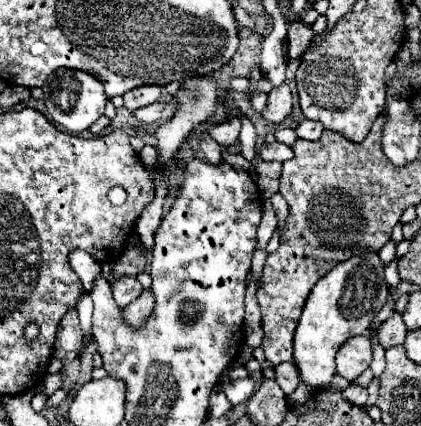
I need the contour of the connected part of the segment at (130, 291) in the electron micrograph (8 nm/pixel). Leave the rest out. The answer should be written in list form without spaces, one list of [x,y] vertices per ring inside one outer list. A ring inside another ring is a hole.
[[[131,278],[131,280],[125,280],[125,284],[111,284],[111,292],[113,292],[113,298],[115,302],[119,304],[119,308],[125,308],[127,304],[131,304],[133,300],[137,300],[139,292],[141,292],[141,284]],[[131,282],[131,284],[129,284]]]

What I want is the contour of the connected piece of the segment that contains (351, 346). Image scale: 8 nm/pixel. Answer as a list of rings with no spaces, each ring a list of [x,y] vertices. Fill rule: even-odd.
[[[367,336],[347,340],[337,352],[337,374],[353,382],[371,364],[371,344]]]

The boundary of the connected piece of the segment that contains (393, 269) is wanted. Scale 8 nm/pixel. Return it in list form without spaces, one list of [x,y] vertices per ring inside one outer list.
[[[394,259],[389,263],[389,266],[386,267],[384,272],[385,282],[389,287],[396,287],[401,279],[399,278],[398,273],[398,260]]]

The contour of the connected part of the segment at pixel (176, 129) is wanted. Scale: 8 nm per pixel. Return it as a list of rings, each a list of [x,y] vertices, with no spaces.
[[[205,76],[205,78],[195,78],[195,80],[187,80],[187,82],[183,84],[183,88],[173,96],[173,100],[179,102],[181,108],[175,112],[175,116],[173,116],[169,122],[165,122],[163,126],[159,126],[159,128],[155,130],[155,138],[157,138],[157,146],[159,146],[159,150],[157,150],[157,152],[159,152],[159,160],[165,164],[165,170],[167,170],[167,172],[169,172],[169,170],[177,170],[173,158],[175,158],[179,146],[181,146],[181,144],[187,140],[187,136],[191,134],[191,130],[193,130],[195,126],[203,124],[209,116],[213,116],[213,110],[215,110],[217,102],[219,102],[219,98],[217,98],[217,86],[215,86],[215,82],[213,82],[213,78],[209,78],[209,76]]]

